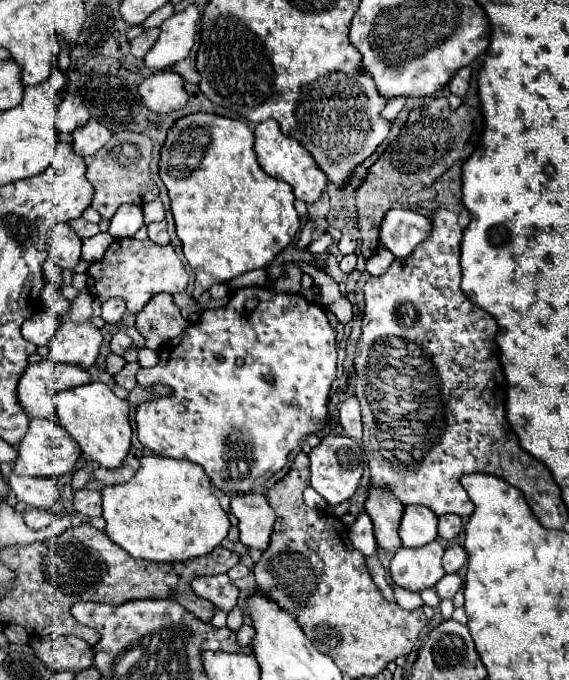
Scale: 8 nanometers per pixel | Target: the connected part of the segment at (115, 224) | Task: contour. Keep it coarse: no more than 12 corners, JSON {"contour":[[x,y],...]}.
{"contour":[[122,205],[108,233],[132,237],[144,225],[140,207]]}

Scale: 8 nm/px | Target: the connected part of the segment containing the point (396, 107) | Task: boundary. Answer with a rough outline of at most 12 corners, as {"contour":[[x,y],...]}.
{"contour":[[392,99],[382,109],[384,121],[394,119],[406,99]]}

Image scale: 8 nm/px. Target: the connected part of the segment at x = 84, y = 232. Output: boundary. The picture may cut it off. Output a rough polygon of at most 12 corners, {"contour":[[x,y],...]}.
{"contour":[[84,217],[68,221],[68,225],[86,239],[96,235],[98,225],[88,223]]}

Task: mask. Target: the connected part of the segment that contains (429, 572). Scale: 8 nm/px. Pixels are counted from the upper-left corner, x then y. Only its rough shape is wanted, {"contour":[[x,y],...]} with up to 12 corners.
{"contour":[[438,541],[402,547],[390,561],[392,583],[414,593],[446,575]]}

